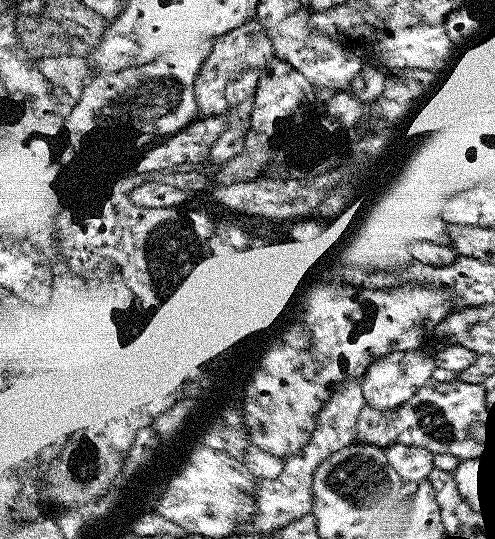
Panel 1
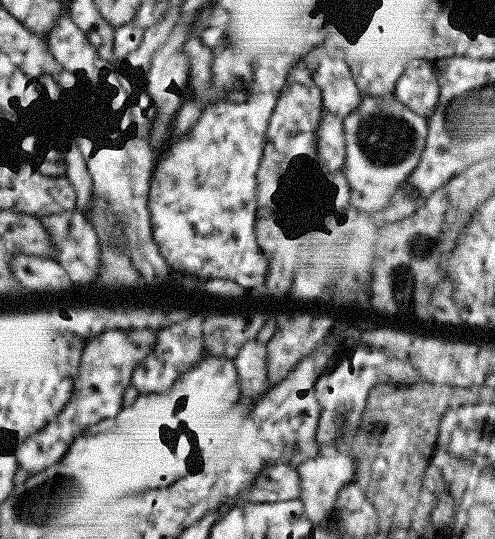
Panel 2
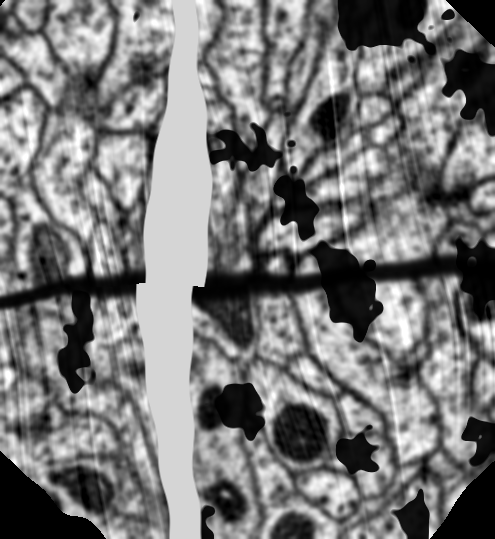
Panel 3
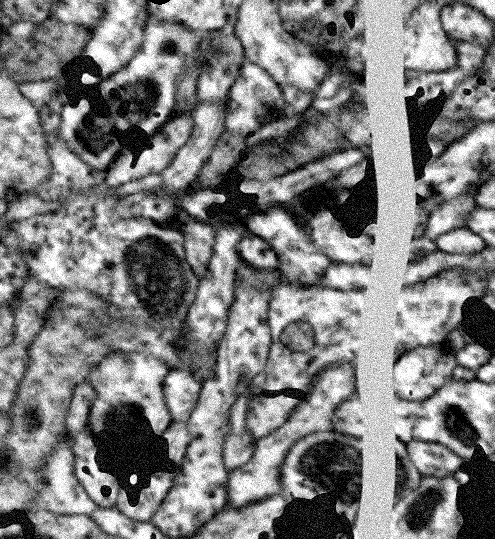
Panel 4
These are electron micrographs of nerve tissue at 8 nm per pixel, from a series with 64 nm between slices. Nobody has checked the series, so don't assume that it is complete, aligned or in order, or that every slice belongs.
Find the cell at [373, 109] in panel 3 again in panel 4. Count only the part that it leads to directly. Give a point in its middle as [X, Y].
[453, 214]

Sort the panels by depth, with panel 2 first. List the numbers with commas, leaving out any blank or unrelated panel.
2, 3, 1, 4

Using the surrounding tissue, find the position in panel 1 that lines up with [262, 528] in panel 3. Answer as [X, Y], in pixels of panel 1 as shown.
[85, 504]

